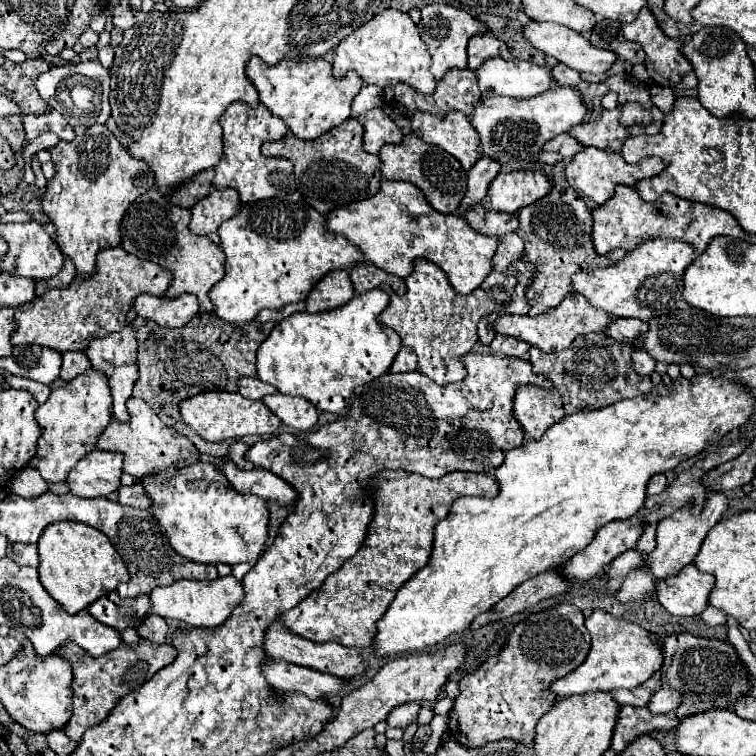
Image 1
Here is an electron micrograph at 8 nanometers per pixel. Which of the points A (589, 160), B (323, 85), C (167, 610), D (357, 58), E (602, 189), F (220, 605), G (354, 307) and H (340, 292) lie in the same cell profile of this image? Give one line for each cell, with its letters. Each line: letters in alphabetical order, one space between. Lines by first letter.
A E
B
C F
D
G
H

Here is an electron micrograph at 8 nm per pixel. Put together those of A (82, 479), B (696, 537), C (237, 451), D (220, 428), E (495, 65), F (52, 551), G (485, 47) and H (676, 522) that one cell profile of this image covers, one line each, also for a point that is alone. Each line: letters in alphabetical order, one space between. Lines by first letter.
A
B H
C
D
E
F
G

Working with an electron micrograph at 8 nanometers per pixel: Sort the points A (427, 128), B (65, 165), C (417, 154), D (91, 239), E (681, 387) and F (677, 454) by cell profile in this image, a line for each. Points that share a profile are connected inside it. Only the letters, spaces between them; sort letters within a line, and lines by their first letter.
A
B D
C
E F

